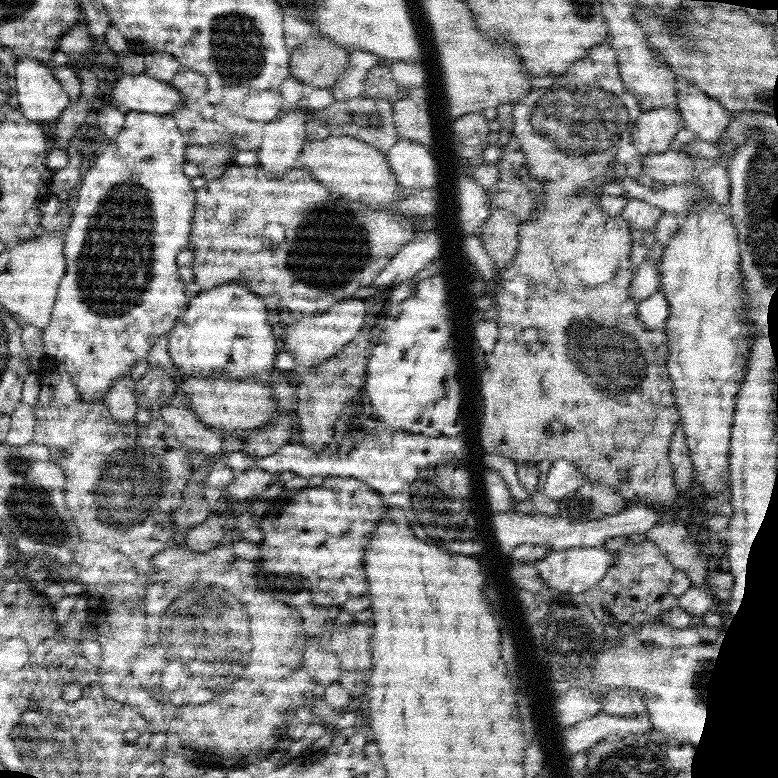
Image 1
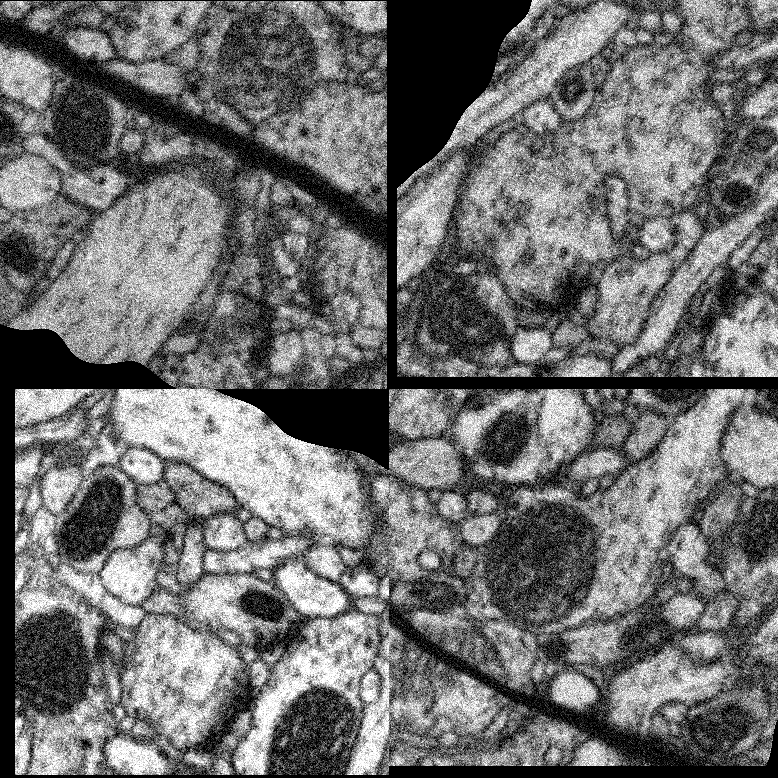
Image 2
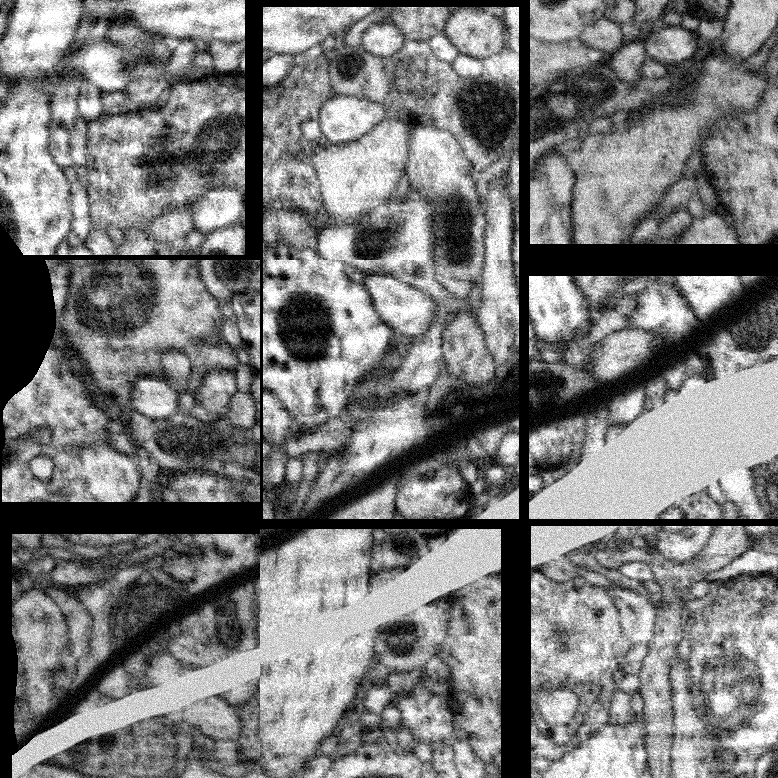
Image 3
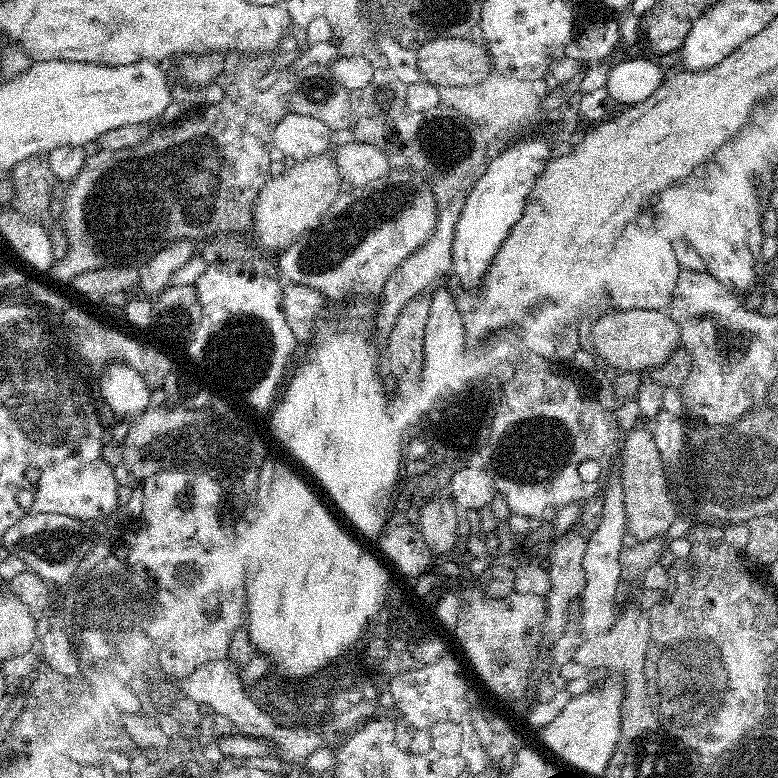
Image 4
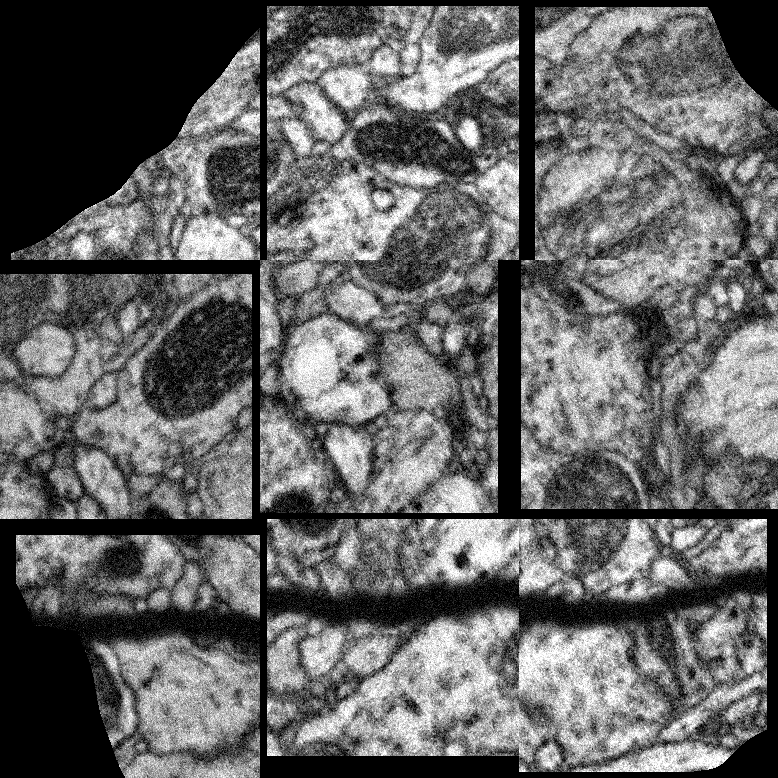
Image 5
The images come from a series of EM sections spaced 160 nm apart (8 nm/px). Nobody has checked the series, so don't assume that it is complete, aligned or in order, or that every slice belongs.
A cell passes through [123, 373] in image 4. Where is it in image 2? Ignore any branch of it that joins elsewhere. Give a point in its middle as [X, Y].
[530, 346]

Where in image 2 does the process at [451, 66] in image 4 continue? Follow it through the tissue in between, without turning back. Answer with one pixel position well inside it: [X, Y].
[199, 498]

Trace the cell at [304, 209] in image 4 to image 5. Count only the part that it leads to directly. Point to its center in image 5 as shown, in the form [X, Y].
[235, 571]

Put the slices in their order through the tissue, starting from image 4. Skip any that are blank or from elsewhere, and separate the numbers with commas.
4, 3, 1, 5, 2

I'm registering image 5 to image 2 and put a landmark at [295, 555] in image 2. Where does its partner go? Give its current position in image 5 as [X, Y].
[129, 552]

